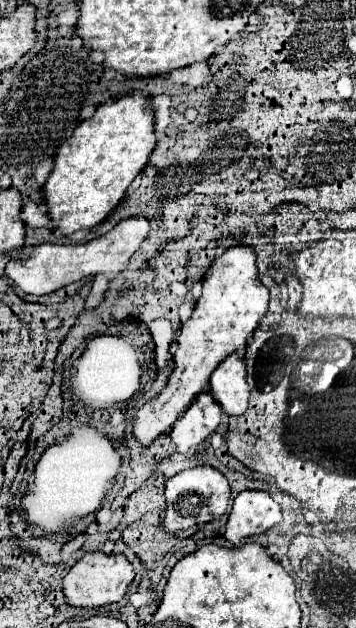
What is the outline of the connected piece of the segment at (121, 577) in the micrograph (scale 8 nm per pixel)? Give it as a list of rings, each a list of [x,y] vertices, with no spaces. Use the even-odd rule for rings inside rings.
[[[92,551],[78,559],[64,577],[64,597],[72,607],[102,607],[120,601],[132,581],[134,569],[124,555],[106,555],[102,551]]]

